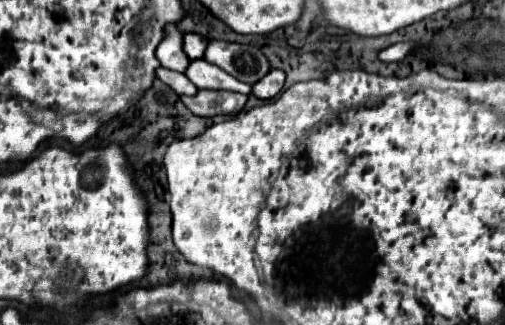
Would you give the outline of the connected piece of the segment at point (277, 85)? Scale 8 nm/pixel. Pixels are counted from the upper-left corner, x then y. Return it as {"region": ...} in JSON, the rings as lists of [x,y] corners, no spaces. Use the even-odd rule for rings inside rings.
{"region":[[[270,69],[264,79],[260,79],[256,85],[254,85],[254,95],[258,99],[272,99],[278,95],[278,91],[282,91],[282,85],[284,85],[284,77],[286,73],[282,69]]]}

